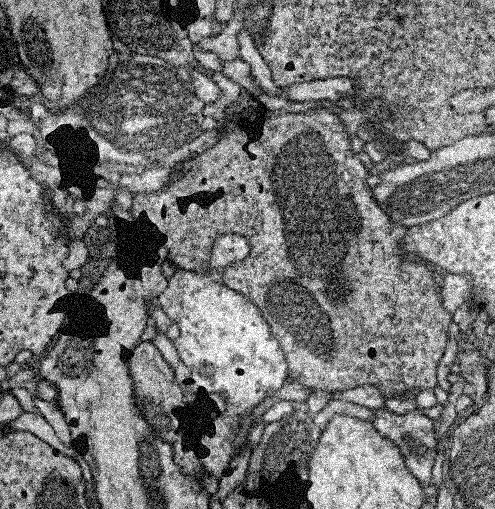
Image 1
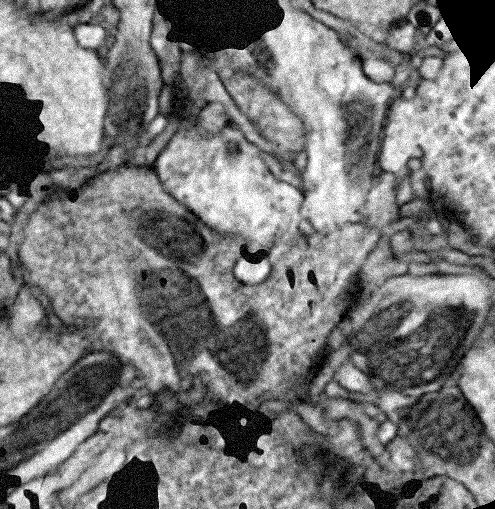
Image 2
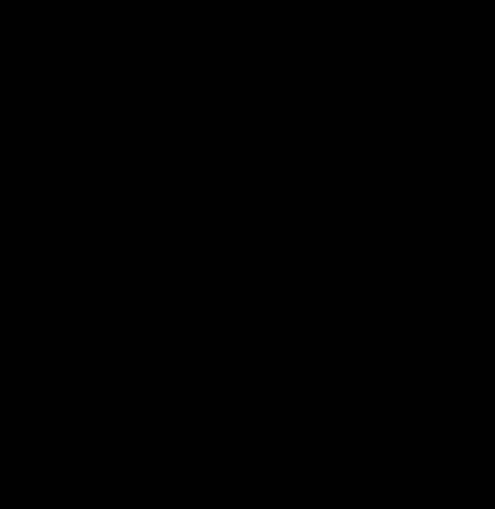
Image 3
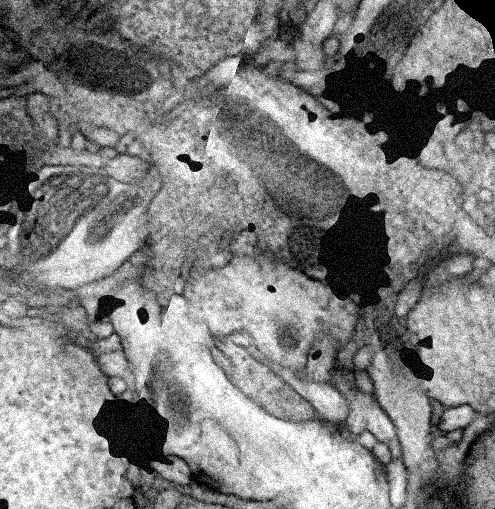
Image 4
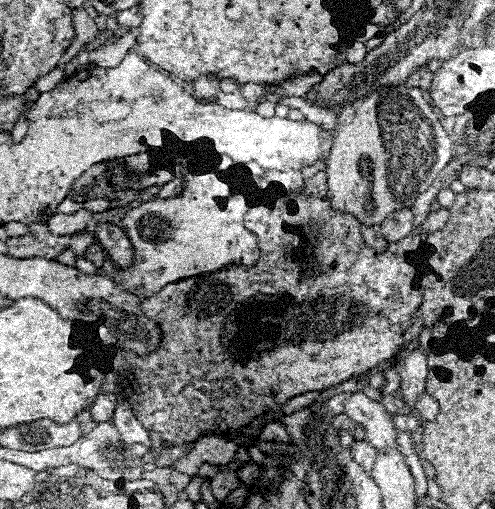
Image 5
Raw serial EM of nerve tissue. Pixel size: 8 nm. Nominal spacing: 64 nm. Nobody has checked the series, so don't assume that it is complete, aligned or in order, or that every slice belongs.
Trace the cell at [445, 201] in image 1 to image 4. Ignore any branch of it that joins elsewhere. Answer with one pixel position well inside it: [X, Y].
[391, 12]

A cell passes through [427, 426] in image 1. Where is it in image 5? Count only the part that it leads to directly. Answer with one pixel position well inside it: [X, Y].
[44, 434]

